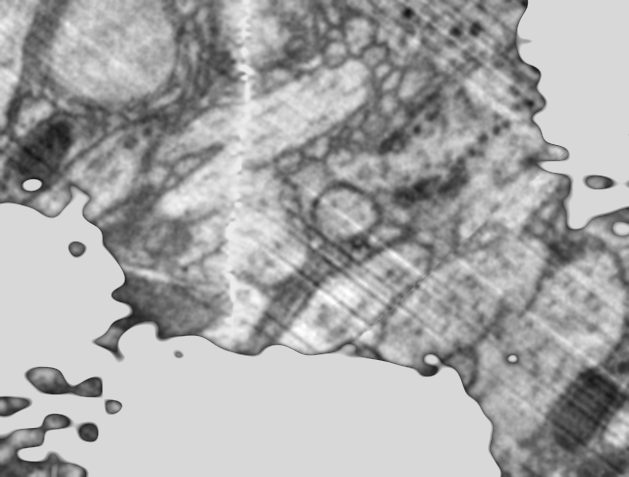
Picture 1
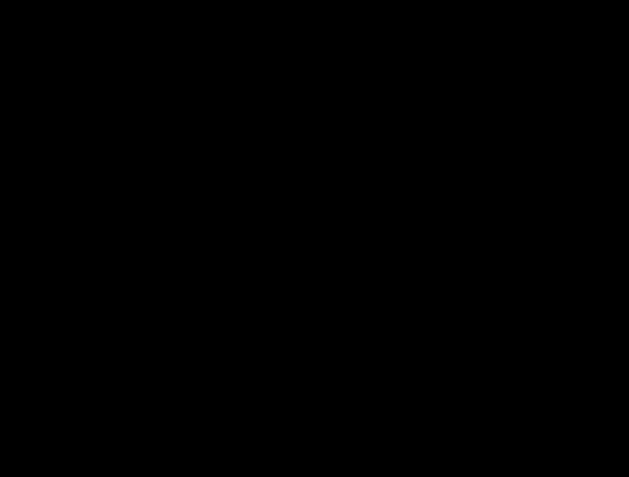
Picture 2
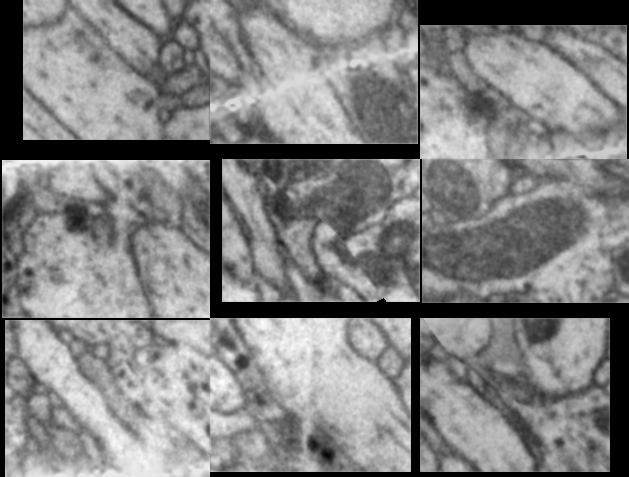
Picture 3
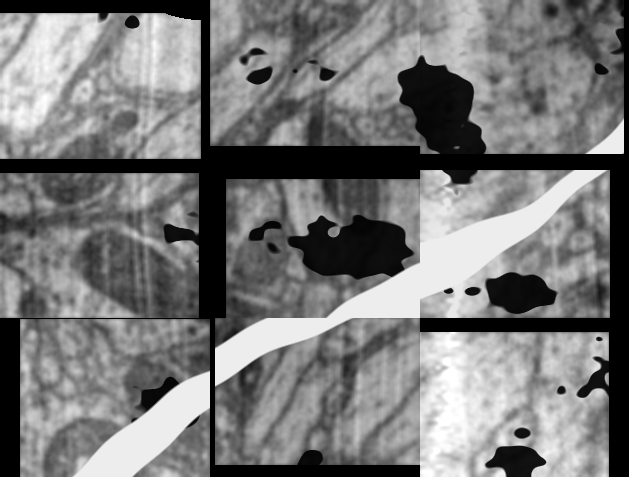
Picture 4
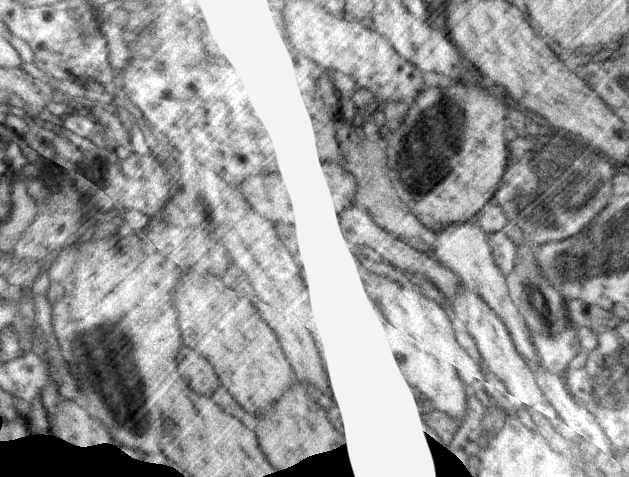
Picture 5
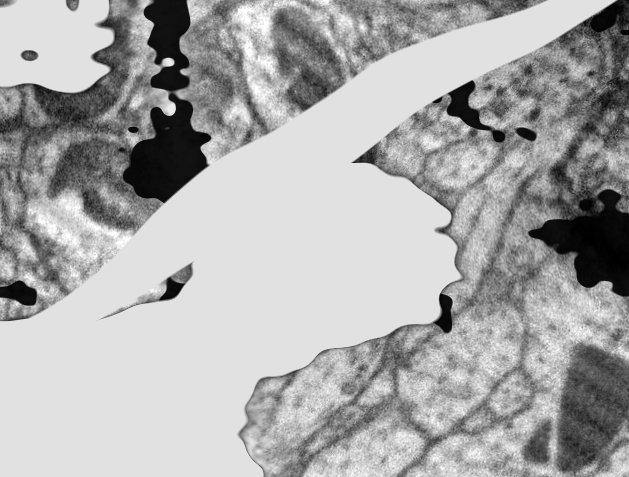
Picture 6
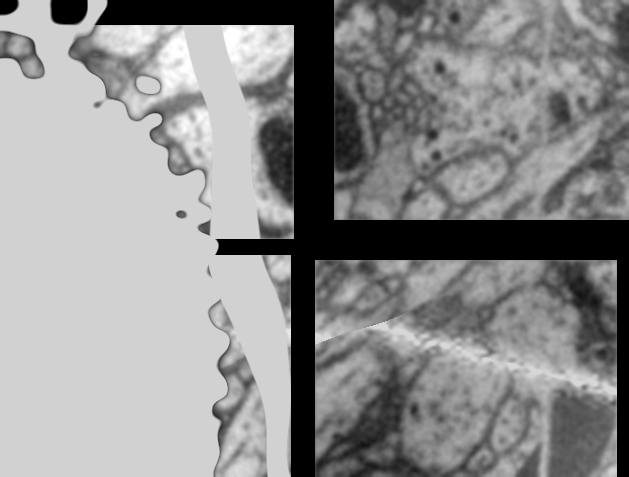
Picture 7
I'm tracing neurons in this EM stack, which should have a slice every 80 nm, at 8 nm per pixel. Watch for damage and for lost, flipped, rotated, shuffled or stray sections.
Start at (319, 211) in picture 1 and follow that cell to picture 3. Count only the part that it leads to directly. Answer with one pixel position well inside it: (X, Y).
(461, 331)

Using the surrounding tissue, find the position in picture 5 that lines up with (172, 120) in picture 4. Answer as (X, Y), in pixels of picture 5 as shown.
(583, 83)

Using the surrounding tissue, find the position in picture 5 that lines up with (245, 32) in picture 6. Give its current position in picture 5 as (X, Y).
(495, 114)

